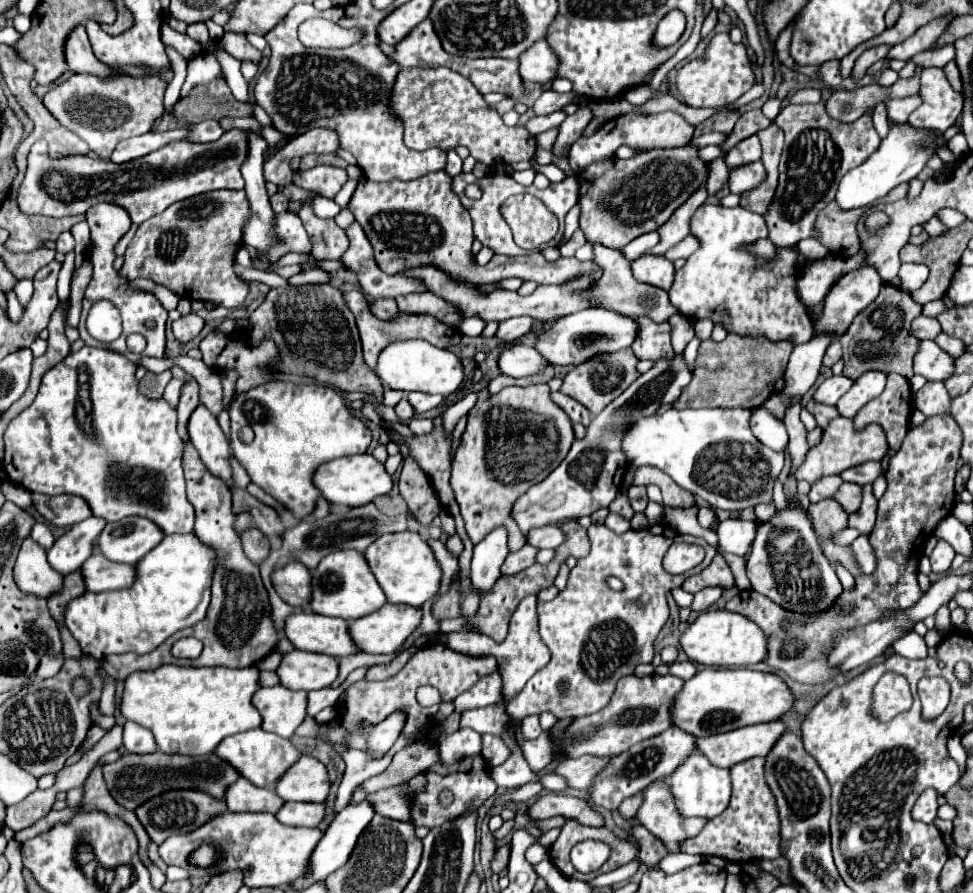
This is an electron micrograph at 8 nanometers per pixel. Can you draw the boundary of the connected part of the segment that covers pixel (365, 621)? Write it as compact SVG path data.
M385 603L371 615L349 625L349 637L361 653L391 655L399 651L403 641L421 621L421 609L409 605Z

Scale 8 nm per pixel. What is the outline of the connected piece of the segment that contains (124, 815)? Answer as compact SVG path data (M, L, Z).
M93 767L93 771L89 773L87 777L87 783L85 783L85 809L101 809L109 815L117 815L121 817L123 821L127 821L133 831L137 833L137 839L139 839L139 853L143 857L143 861L147 861L147 845L149 845L149 835L145 833L143 825L137 821L135 813L133 811L127 811L125 807L117 805L115 799L109 795L107 791L107 785L103 781L103 775L101 775L101 767Z

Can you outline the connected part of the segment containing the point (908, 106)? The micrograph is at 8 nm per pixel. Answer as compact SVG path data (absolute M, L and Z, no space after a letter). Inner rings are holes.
M915 95L915 97L905 97L905 99L885 99L883 103L887 107L887 117L901 123L907 119L907 115L913 109L917 109L917 105L921 103L921 97Z

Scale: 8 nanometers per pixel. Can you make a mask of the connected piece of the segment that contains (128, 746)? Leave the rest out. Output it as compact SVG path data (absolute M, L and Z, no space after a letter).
M127 721L123 725L123 747L127 753L153 753L153 751L157 751L155 739L149 733L149 729L145 729L133 721Z

